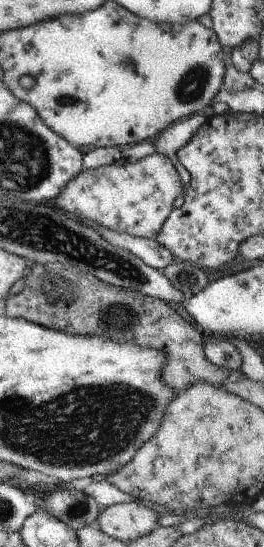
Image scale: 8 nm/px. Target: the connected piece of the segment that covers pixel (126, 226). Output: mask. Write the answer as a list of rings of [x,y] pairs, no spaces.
[[[153,153],[137,162],[118,161],[103,165],[96,169],[81,171],[71,183],[67,183],[64,191],[51,202],[51,206],[64,210],[76,219],[91,218],[104,227],[118,233],[130,234],[134,237],[155,238],[162,229],[163,223],[173,210],[173,201],[186,193],[187,188],[181,181],[181,176],[173,162],[163,153]]]

